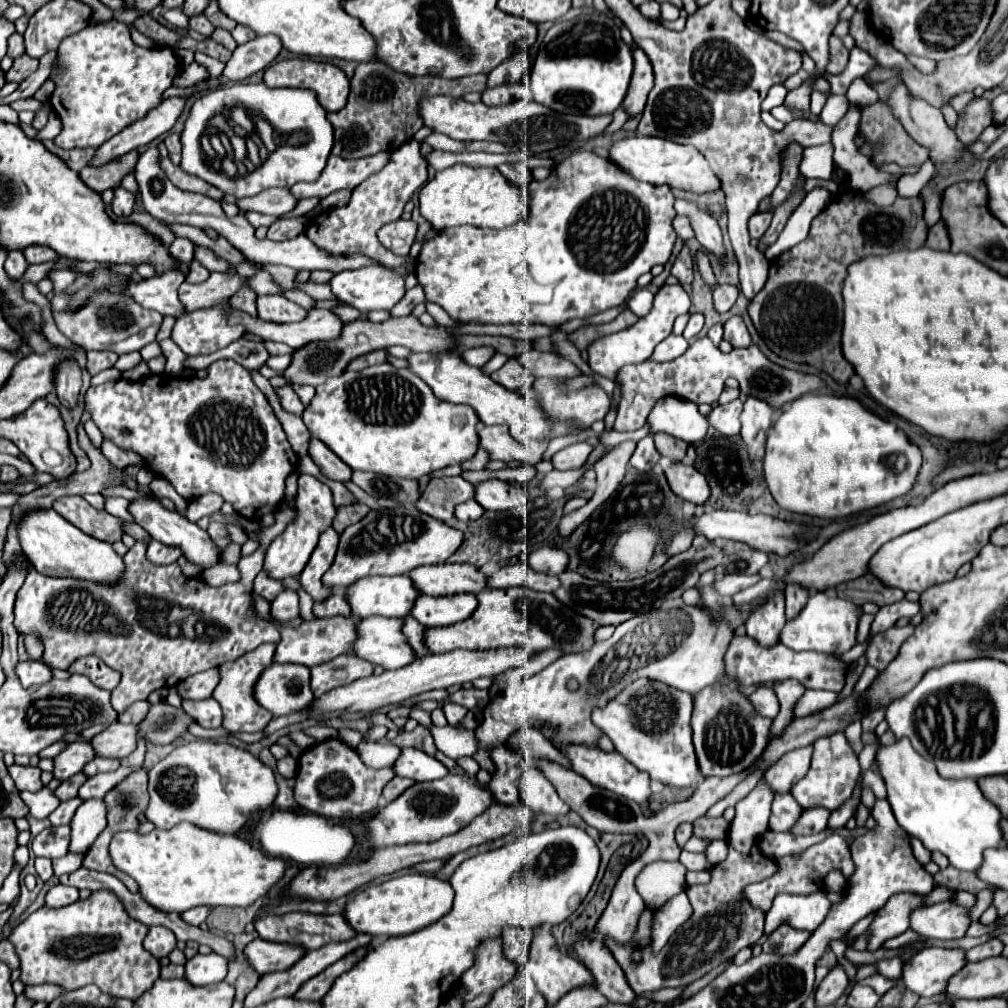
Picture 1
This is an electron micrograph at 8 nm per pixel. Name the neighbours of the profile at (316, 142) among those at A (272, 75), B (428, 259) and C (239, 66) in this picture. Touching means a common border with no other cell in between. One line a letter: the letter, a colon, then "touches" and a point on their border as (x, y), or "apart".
A: touches (318, 100)
B: apart
C: touches (236, 82)

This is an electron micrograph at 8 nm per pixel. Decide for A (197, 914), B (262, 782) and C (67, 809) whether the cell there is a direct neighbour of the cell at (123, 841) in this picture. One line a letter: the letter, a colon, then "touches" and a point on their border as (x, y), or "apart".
A: touches (195, 907)
B: touches (196, 827)
C: apart

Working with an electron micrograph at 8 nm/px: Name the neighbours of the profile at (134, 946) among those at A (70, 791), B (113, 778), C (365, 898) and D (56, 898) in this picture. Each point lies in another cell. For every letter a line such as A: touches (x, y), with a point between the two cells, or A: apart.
A: apart
B: apart
C: apart
D: touches (62, 907)

